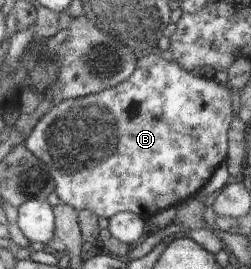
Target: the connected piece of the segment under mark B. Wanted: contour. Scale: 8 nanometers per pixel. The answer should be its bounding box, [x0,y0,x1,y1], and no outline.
[23,51,233,222]

